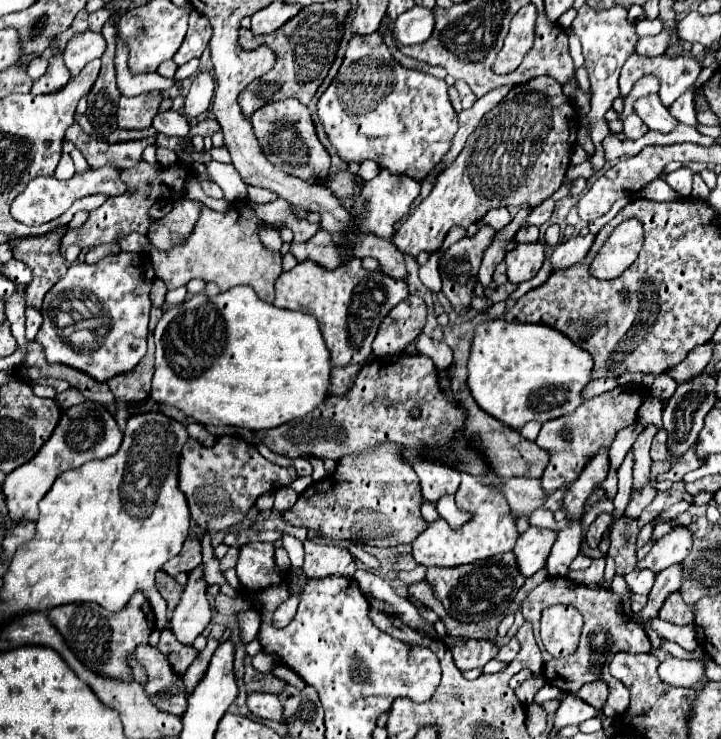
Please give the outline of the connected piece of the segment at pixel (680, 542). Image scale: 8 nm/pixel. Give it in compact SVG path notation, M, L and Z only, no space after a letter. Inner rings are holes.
M674 527L674 531L654 543L650 553L636 563L636 571L640 569L650 569L654 575L660 571L682 563L688 551L692 549L692 537L686 527Z

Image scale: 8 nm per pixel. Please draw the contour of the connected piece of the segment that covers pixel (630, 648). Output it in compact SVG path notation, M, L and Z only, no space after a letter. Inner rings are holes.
M548 577L544 583L540 583L534 591L528 593L528 597L522 603L522 613L524 619L532 619L534 625L534 633L538 631L538 621L540 621L540 613L544 611L544 607L556 605L556 603L566 603L576 607L582 617L584 617L584 629L582 629L582 637L580 637L580 647L574 655L564 657L564 659L554 659L550 657L546 651L542 651L542 661L544 661L544 677L546 683L566 691L566 693L576 693L582 685L590 683L590 681L604 681L610 689L608 701L604 703L604 715L606 717L614 717L614 715L622 715L628 709L630 703L630 691L610 675L608 671L608 663L612 661L612 655L616 655L616 651L626 651L626 653L650 653L652 645L646 637L644 631L640 631L640 625L634 623L626 613L624 607L620 607L620 595L606 591L606 589L588 589L586 585L578 585L572 583L566 577Z

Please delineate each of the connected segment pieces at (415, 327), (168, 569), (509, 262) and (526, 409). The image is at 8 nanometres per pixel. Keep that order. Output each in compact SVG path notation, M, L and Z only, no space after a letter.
M408 295L408 299L400 301L384 323L380 323L376 339L374 339L374 355L376 357L392 357L404 353L406 345L410 345L424 329L426 323L426 303L418 295Z
M188 539L182 547L182 551L178 553L178 557L172 557L166 565L164 565L164 573L168 575L178 575L180 571L192 571L200 565L202 561L202 545L200 541L196 539Z
M518 243L514 251L510 251L506 255L506 275L508 275L508 281L518 285L522 281L528 281L532 279L540 267L542 267L542 261L544 261L544 245L542 243L530 243L530 245L524 245L524 243Z
M490 319L474 329L466 369L466 383L478 407L518 431L528 421L546 423L576 411L582 389L590 383L592 357L554 327Z

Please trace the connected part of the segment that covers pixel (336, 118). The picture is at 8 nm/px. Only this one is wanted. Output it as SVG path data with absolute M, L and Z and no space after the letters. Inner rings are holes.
M378 33L356 35L348 41L348 49L336 77L318 99L318 117L332 147L344 163L362 163L370 159L394 175L408 175L416 181L422 181L428 171L440 163L440 159L448 153L454 133L458 131L456 111L448 99L448 85L442 79L396 63ZM390 75L394 75L394 83L386 81Z

